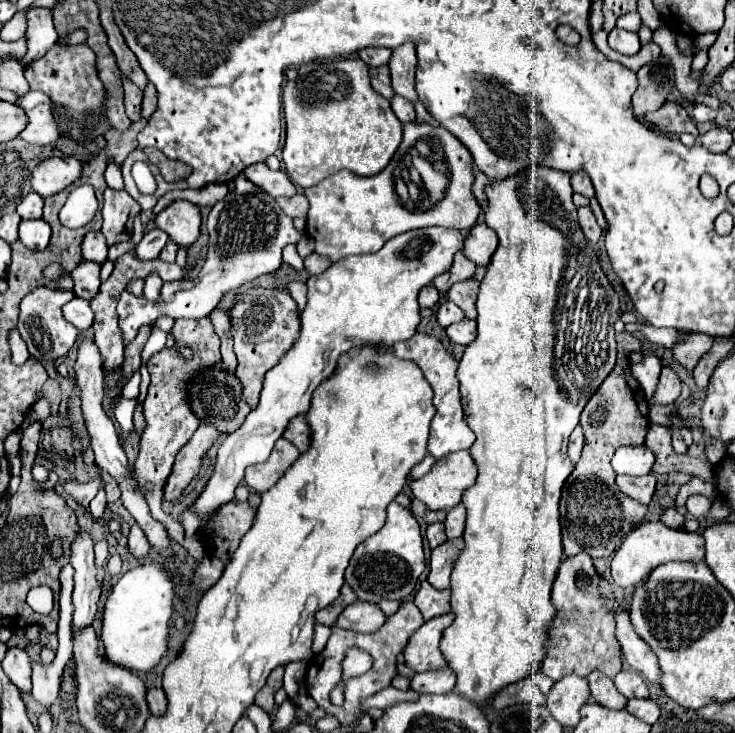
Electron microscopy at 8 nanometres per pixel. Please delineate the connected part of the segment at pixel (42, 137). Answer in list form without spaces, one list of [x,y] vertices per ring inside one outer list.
[[[38,105],[30,111],[26,111],[26,115],[28,115],[30,123],[20,133],[20,137],[24,141],[34,143],[34,145],[52,145],[60,137],[48,105]]]

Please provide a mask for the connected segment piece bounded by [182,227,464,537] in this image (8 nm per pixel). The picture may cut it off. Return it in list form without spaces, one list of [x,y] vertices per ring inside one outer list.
[[[424,227],[406,231],[392,237],[374,255],[346,257],[328,267],[322,275],[306,281],[308,305],[302,313],[300,339],[280,363],[266,373],[258,407],[248,413],[238,431],[222,441],[212,479],[192,509],[182,513],[182,525],[188,537],[198,537],[206,519],[214,515],[222,503],[234,499],[234,489],[244,479],[244,469],[248,465],[262,463],[270,457],[276,439],[282,437],[290,419],[310,409],[312,393],[334,373],[342,353],[360,347],[364,341],[370,341],[374,347],[382,345],[392,349],[396,341],[410,339],[416,333],[420,323],[420,289],[430,285],[434,277],[450,271],[454,253],[460,251],[462,245],[464,237],[458,229]]]

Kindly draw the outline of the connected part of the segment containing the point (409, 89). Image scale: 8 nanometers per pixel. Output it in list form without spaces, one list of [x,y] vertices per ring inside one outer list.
[[[400,45],[392,51],[392,59],[388,63],[390,77],[392,77],[392,89],[396,95],[416,103],[418,95],[414,89],[414,73],[416,73],[416,49],[414,45]]]

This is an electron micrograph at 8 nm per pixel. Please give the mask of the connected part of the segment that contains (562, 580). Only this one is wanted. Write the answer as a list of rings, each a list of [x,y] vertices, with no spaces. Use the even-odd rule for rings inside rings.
[[[578,553],[566,557],[558,567],[552,591],[556,617],[548,627],[542,673],[558,681],[570,673],[588,677],[592,671],[602,671],[612,679],[622,669],[622,653],[614,637],[614,617],[604,611],[602,597],[598,597],[598,581],[594,581],[594,561],[590,555]]]

